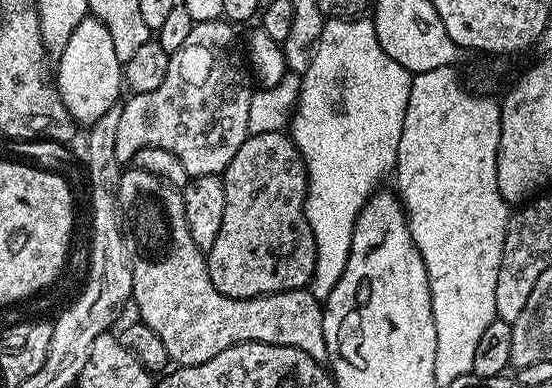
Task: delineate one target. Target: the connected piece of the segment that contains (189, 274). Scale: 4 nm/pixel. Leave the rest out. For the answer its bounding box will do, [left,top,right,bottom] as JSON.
[117,168,328,366]

